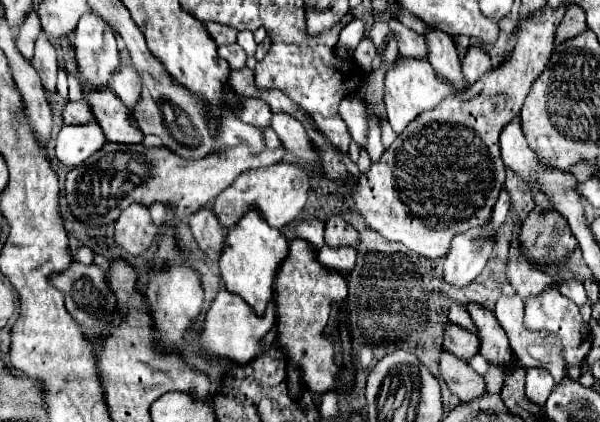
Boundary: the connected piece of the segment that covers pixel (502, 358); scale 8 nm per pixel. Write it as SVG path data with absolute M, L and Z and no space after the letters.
M471 303L467 305L467 311L469 315L473 317L477 329L479 329L479 339L481 339L481 355L497 365L497 367L503 367L503 365L511 365L511 361L515 359L513 353L511 353L511 345L507 341L507 335L503 333L501 325L497 323L495 315L489 313L487 309Z

